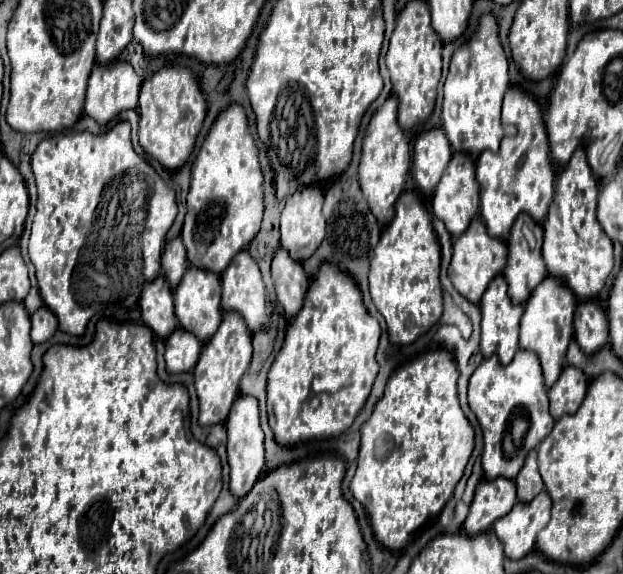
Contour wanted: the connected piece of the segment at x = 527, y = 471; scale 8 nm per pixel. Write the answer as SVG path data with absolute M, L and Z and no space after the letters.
M532 451L522 467L522 471L518 473L518 477L514 479L516 487L518 487L518 501L520 503L530 503L542 489L544 483L540 479L538 473L538 465L536 465L536 451Z

